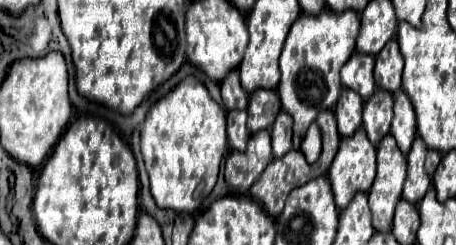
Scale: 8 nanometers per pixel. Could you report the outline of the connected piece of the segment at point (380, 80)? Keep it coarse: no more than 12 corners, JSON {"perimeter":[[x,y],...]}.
{"perimeter":[[391,39],[375,57],[375,83],[401,89],[403,55]]}

